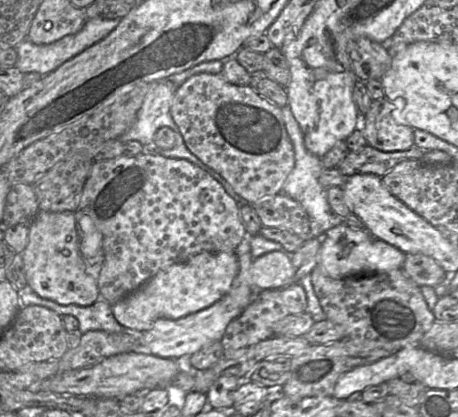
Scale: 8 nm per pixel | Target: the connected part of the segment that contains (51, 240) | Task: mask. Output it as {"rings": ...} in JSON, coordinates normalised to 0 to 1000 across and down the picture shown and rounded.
{"rings":[[[85,506],[63,540],[63,571],[46,607],[61,691],[90,715],[133,731],[197,734],[221,715],[207,662],[175,602],[159,506]]]}

